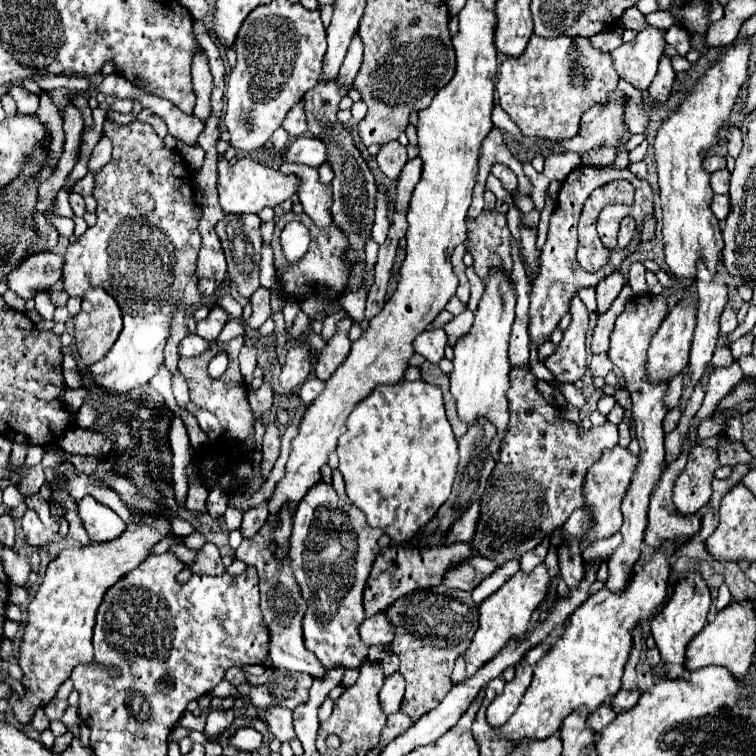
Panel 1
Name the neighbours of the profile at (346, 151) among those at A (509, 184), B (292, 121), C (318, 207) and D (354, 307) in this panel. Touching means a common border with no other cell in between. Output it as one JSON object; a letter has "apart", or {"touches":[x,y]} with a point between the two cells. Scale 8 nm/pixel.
{"A":"apart","B":{"touches":[305,116]},"C":{"touches":[331,205]},"D":{"touches":[354,290]}}

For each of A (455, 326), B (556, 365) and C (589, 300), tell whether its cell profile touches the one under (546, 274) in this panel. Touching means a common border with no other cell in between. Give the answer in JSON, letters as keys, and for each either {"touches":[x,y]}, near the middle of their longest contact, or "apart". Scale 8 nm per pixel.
{"A":"apart","B":{"touches":[570,301]},"C":{"touches":[585,286]}}

